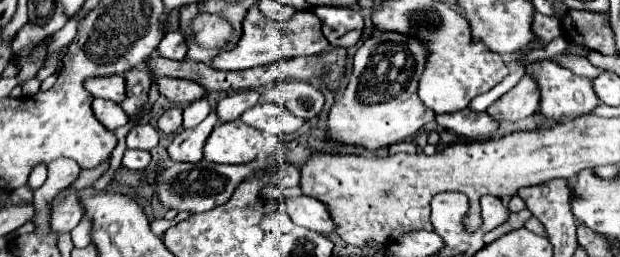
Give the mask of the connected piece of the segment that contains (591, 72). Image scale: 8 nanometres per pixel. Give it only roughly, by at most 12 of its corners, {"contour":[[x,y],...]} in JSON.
{"contour":[[557,54],[551,60],[591,80],[603,72],[586,57]]}

